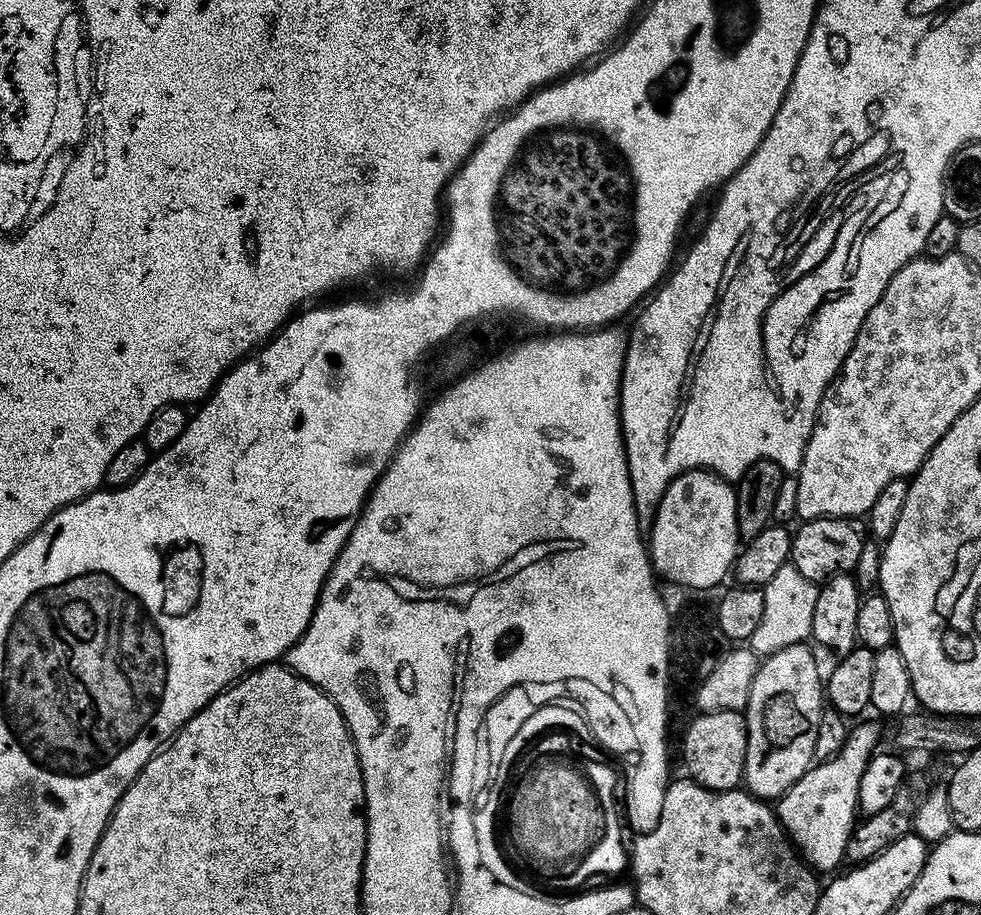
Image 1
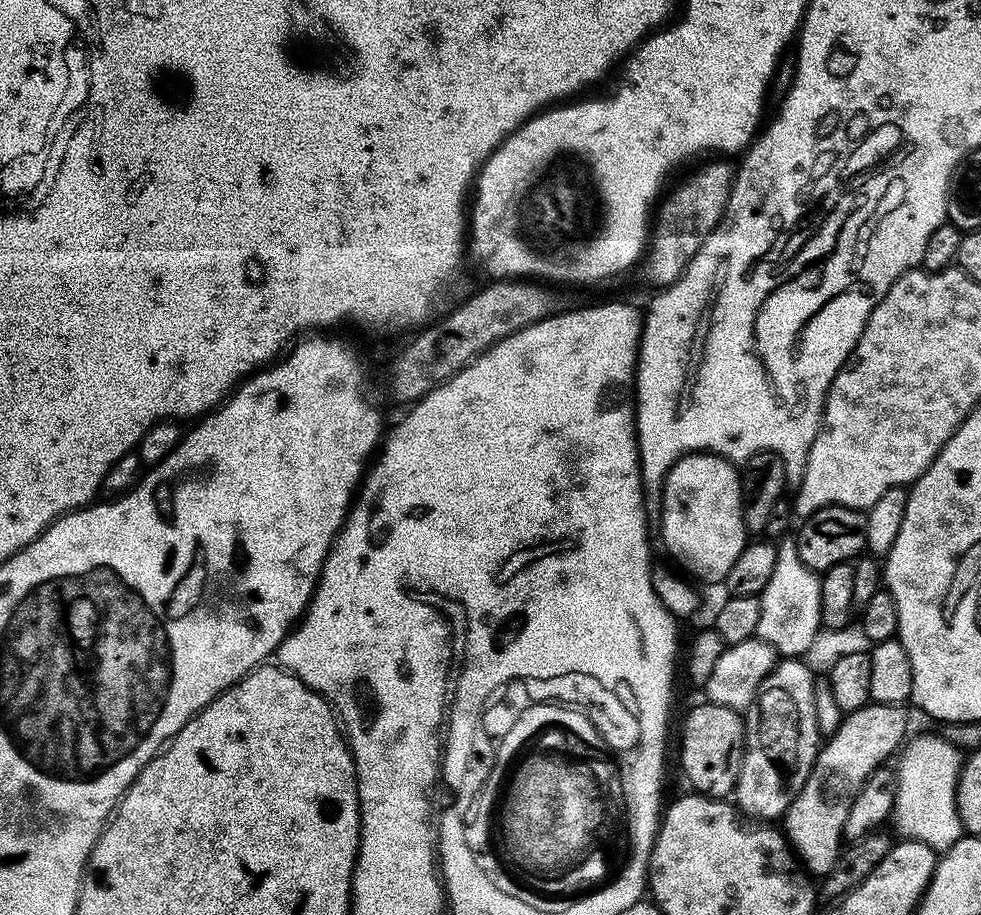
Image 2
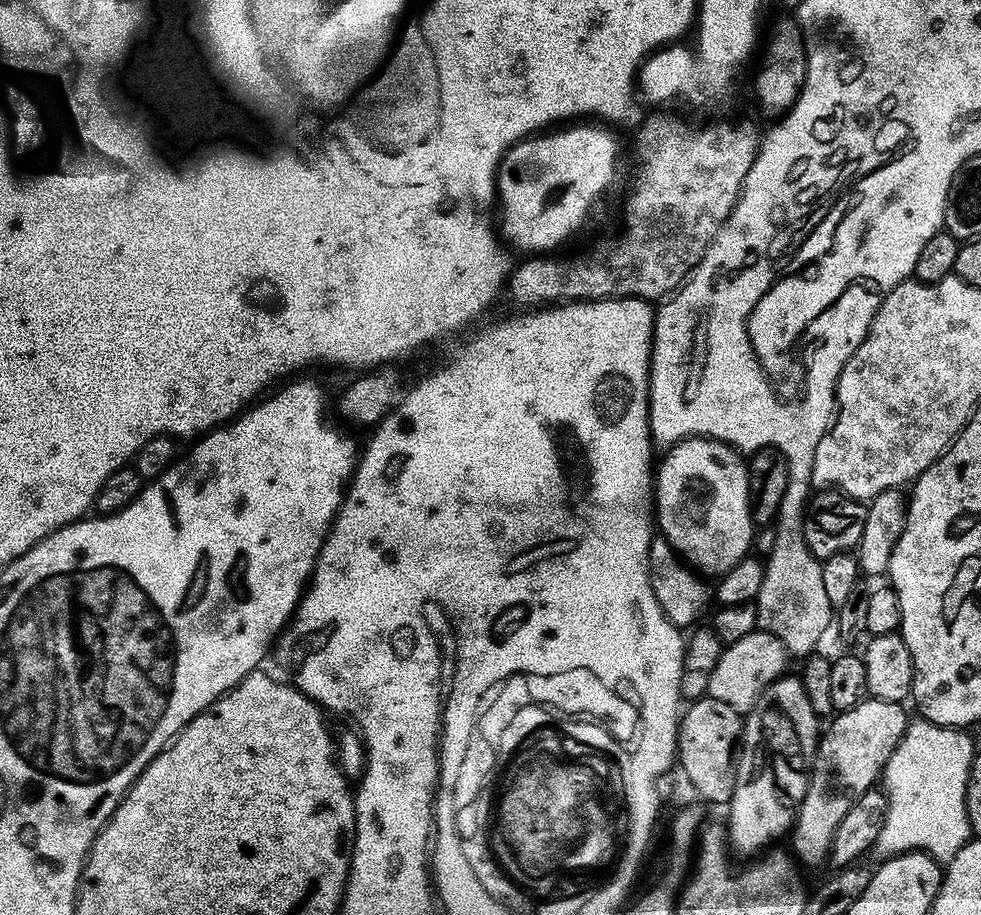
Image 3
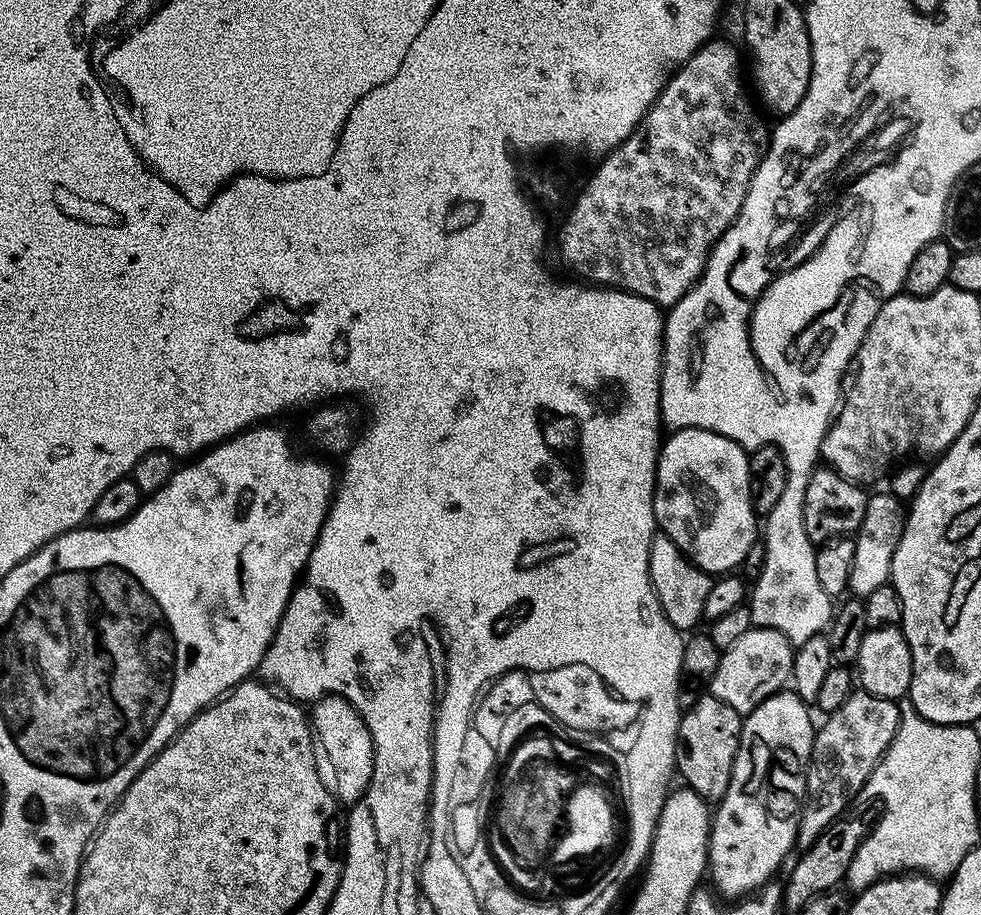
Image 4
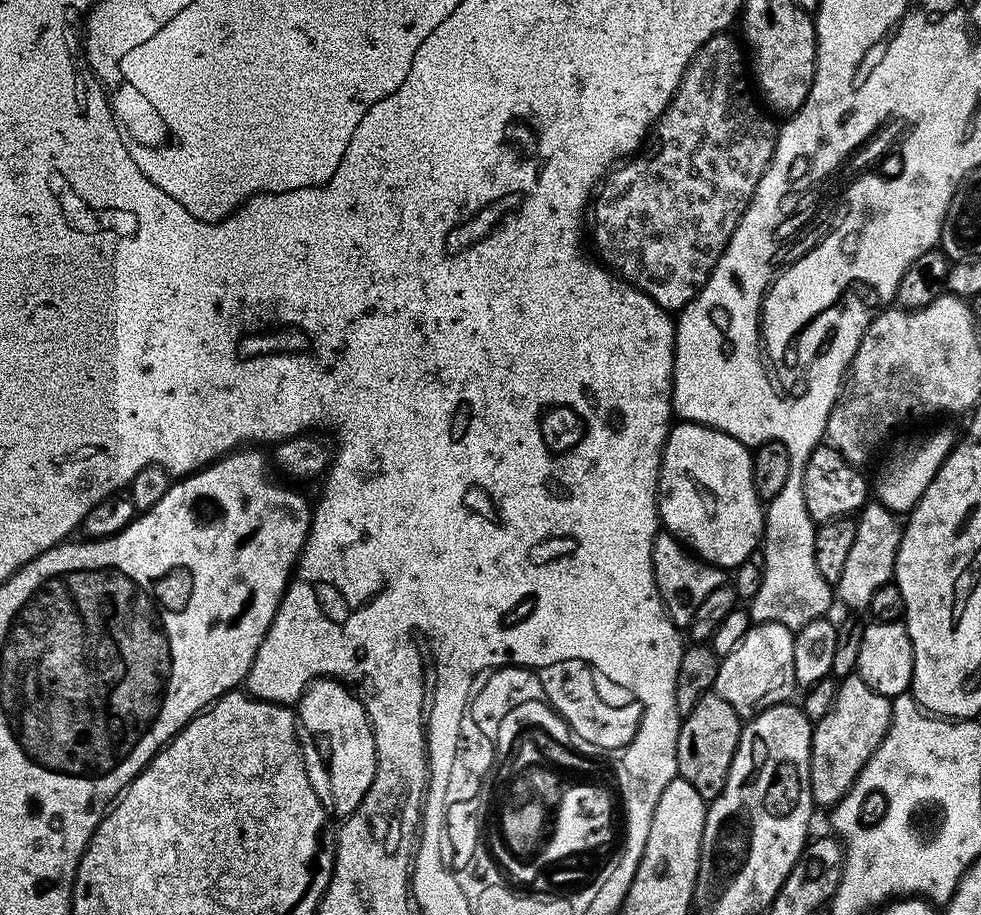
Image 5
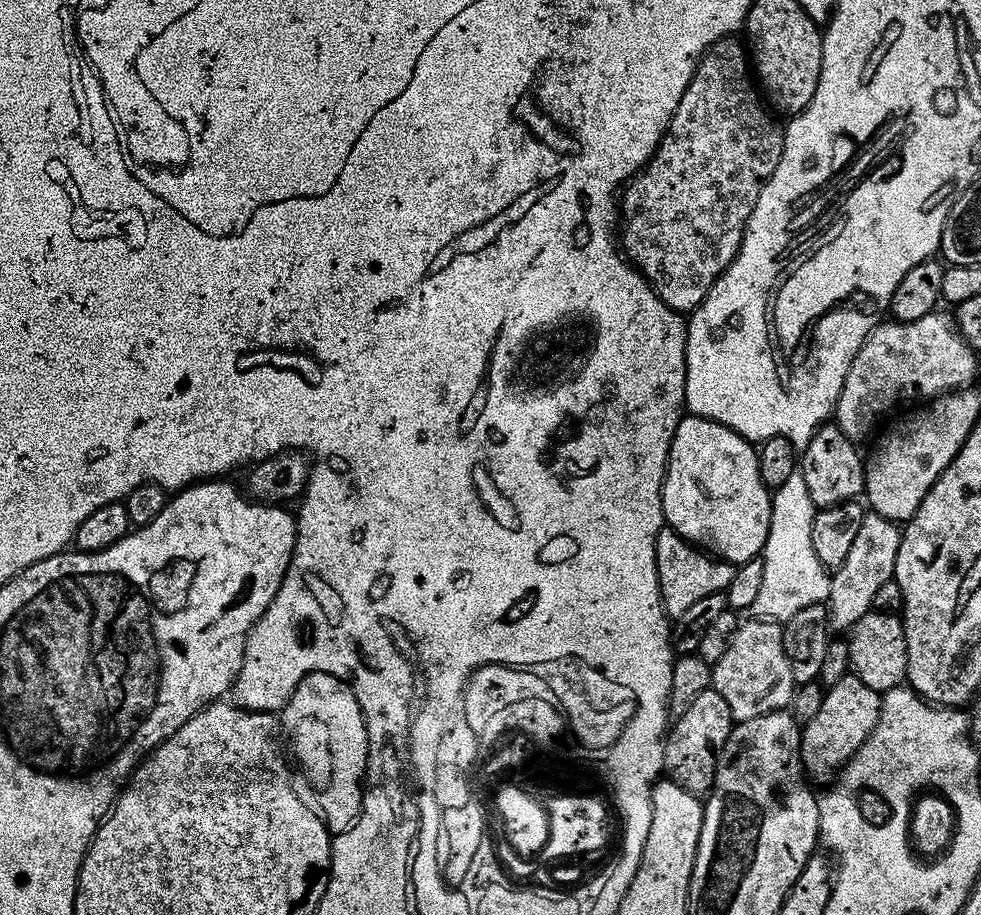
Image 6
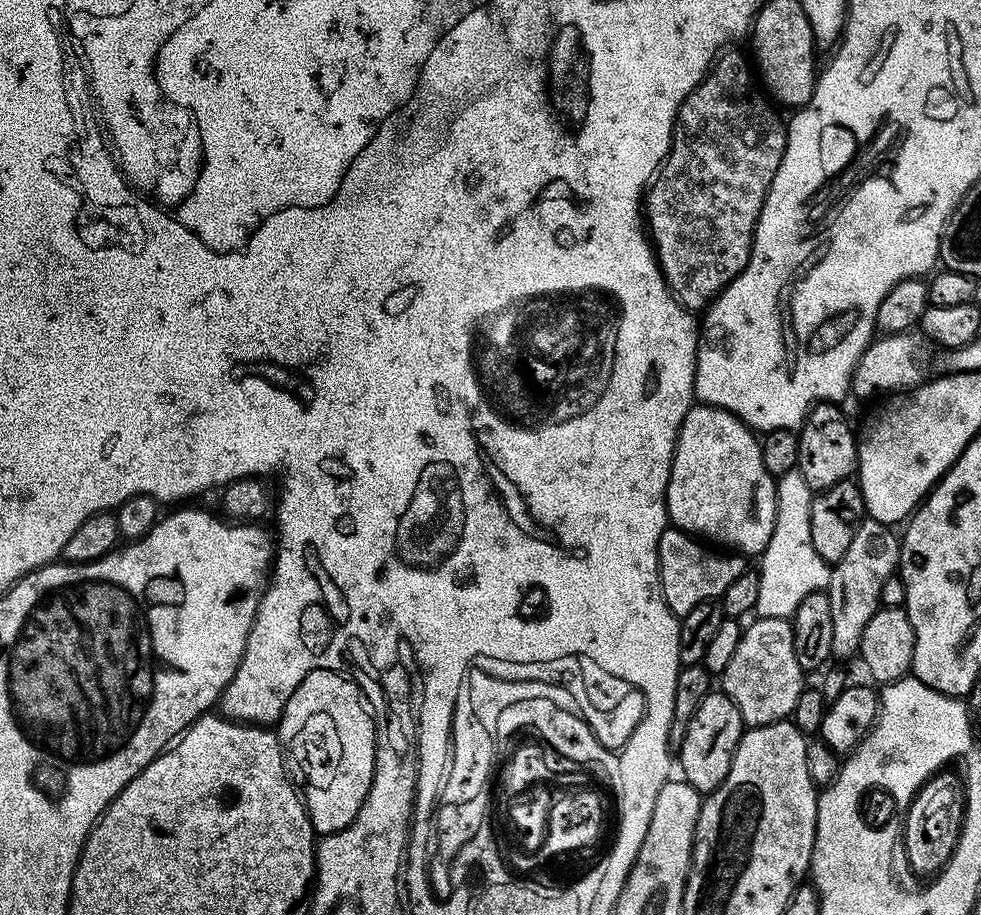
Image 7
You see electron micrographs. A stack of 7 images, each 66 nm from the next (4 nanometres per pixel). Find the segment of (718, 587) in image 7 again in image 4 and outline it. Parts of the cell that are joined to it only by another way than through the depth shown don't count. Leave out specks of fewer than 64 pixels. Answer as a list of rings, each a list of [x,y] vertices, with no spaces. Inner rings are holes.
[[[657,531],[650,542],[648,573],[654,594],[658,598],[668,621],[680,633],[691,633],[697,627],[695,624],[701,623],[706,597],[710,595],[713,577],[709,573],[703,572],[697,564],[692,563],[682,550],[678,550],[678,546],[674,546],[674,542],[667,534],[661,531]]]

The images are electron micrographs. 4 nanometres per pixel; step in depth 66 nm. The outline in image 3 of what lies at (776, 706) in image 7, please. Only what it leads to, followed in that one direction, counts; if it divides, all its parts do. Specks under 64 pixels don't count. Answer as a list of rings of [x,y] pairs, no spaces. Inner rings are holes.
[[[759,630],[746,634],[746,638],[738,638],[738,642],[727,645],[718,658],[718,666],[714,666],[714,674],[710,674],[710,686],[707,695],[718,698],[718,702],[726,702],[726,706],[734,706],[741,714],[751,712],[770,685],[785,675],[784,668],[790,661],[790,653],[783,642],[774,638],[774,634]]]

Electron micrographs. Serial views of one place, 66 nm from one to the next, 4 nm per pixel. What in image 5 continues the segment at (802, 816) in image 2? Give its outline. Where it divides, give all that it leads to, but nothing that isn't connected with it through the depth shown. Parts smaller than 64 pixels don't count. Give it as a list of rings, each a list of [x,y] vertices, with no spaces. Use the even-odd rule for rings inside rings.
[[[853,674],[837,683],[834,706],[826,710],[821,720],[815,721],[812,729],[810,786],[813,805],[831,809],[852,789],[858,774],[874,750],[878,750],[891,721],[892,700],[878,694],[878,690],[870,690],[860,676]]]

